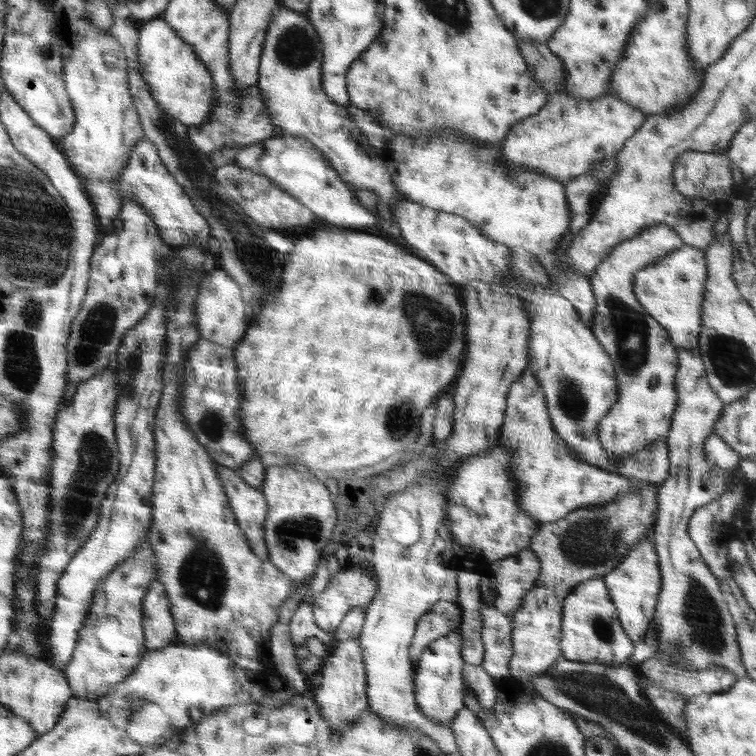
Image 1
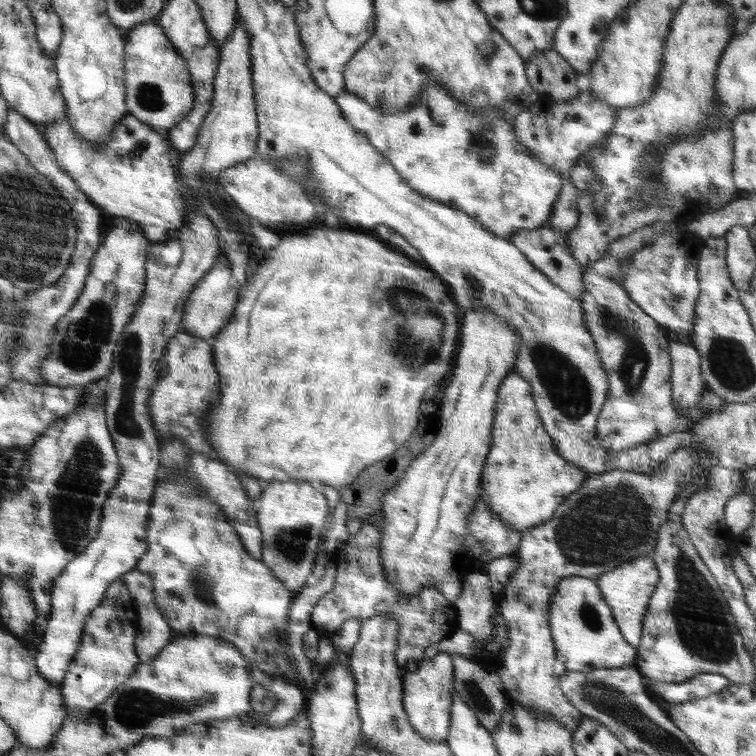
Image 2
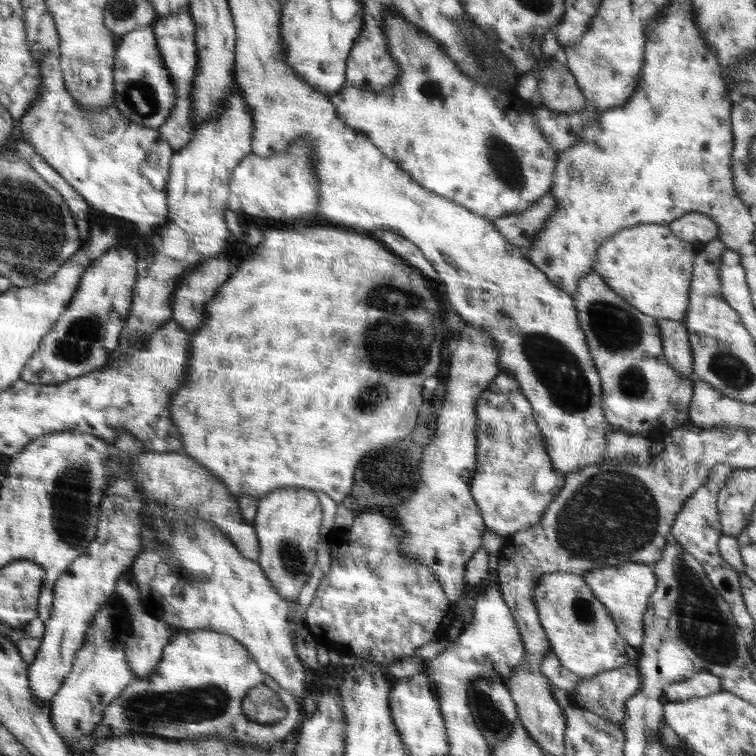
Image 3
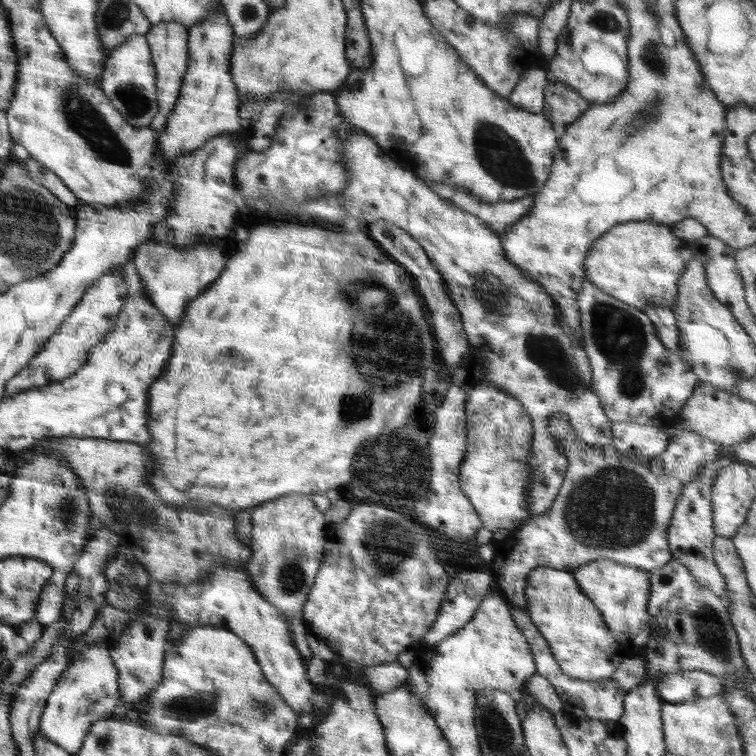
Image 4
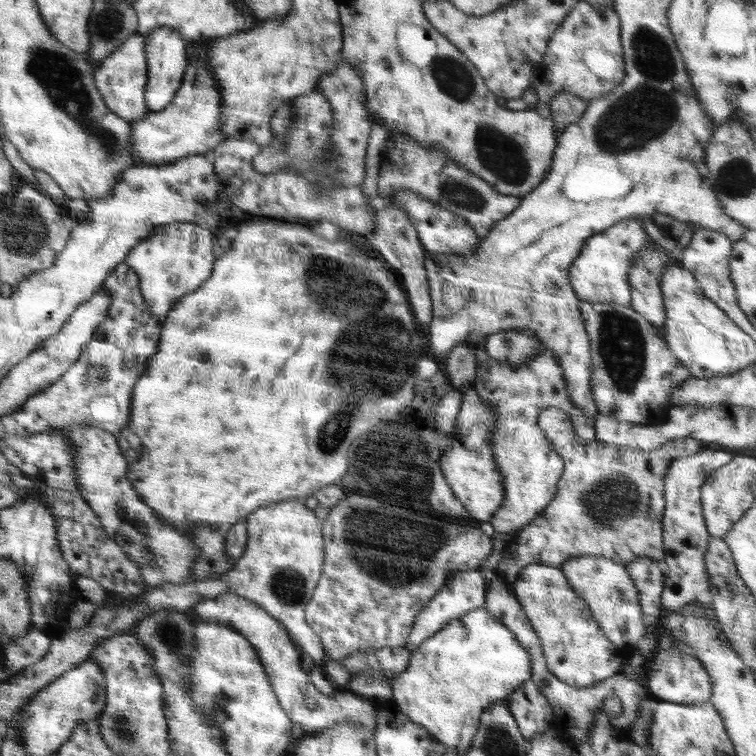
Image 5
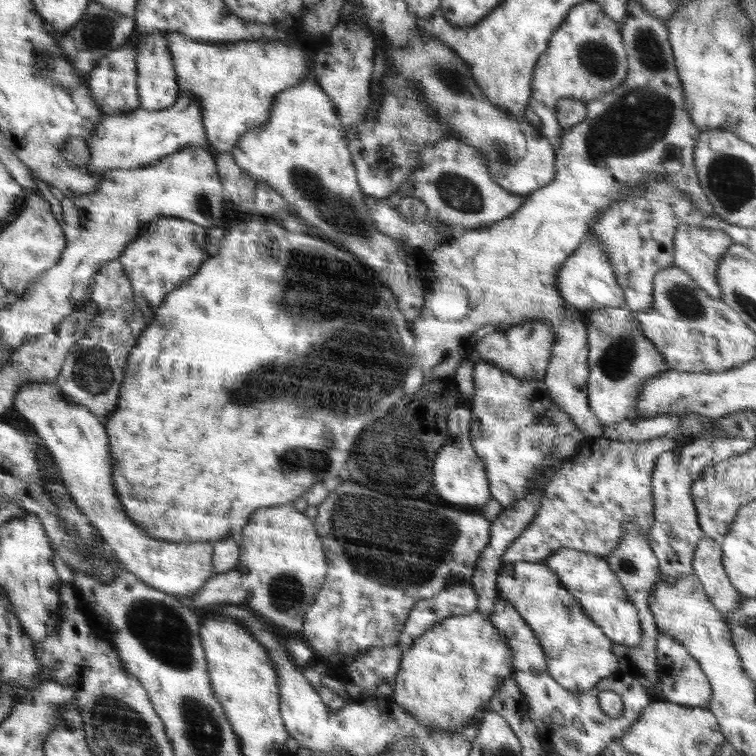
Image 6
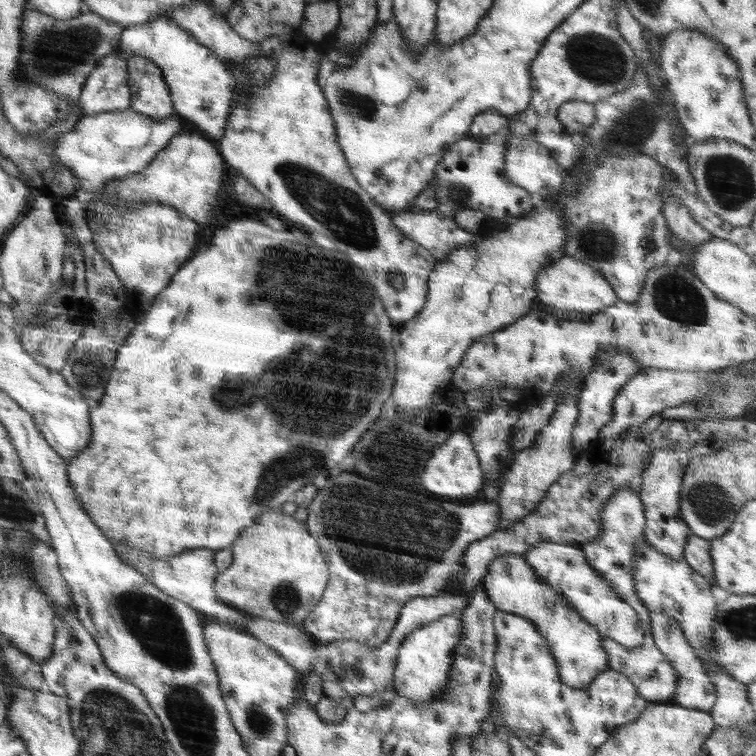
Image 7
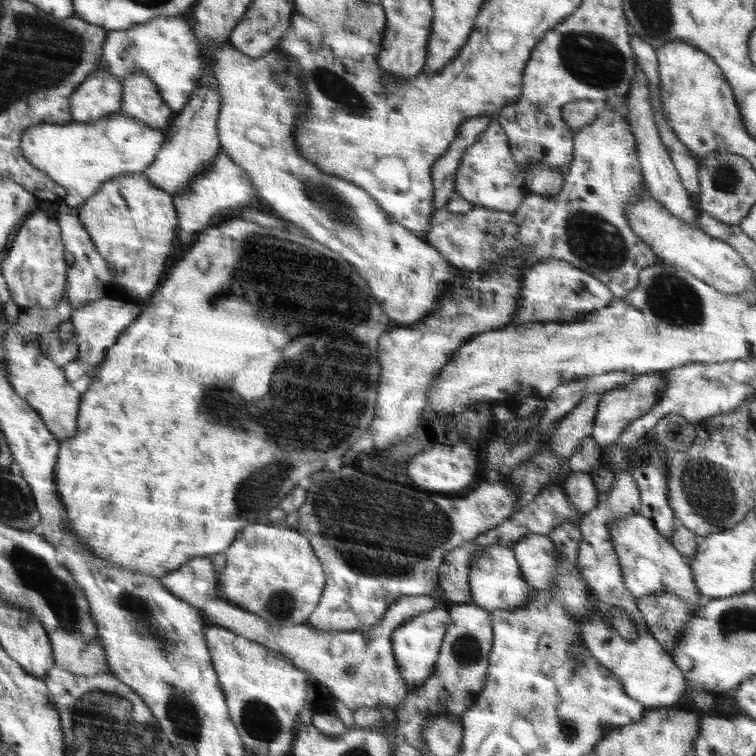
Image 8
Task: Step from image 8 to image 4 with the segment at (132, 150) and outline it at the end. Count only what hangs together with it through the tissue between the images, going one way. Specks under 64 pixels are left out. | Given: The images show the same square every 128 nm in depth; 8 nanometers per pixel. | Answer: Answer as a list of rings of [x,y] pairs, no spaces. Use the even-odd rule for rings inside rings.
[[[223,9],[211,10],[211,14],[196,26],[191,26],[188,37],[188,68],[182,81],[180,94],[163,131],[158,131],[158,148],[166,163],[172,164],[178,157],[198,151],[215,136],[239,132],[241,118],[236,85],[230,74],[230,59],[234,29]]]

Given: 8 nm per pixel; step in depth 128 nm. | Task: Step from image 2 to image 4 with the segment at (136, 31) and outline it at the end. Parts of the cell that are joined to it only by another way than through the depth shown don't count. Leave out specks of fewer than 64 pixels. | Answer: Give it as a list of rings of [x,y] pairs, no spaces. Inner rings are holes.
[[[144,34],[130,36],[120,46],[108,52],[99,88],[115,109],[135,127],[146,127],[157,115],[156,71],[151,59],[151,50]]]

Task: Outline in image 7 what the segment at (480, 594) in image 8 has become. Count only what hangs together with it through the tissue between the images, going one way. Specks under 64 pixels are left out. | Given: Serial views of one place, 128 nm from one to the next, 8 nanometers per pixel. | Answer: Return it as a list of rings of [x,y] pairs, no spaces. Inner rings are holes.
[[[512,553],[497,556],[488,565],[482,581],[488,600],[497,610],[530,620],[535,629],[544,636],[562,684],[582,690],[592,684],[598,673],[610,670],[608,655],[602,646],[604,636],[584,621],[561,592],[552,590],[523,556]]]

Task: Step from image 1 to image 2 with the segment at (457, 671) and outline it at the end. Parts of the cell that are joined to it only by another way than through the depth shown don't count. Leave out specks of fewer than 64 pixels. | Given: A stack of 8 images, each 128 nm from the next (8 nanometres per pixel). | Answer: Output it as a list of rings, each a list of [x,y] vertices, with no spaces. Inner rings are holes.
[[[441,651],[433,658],[422,658],[416,672],[406,673],[403,682],[402,708],[414,730],[426,740],[446,740],[450,726],[452,696],[455,691],[452,657]]]

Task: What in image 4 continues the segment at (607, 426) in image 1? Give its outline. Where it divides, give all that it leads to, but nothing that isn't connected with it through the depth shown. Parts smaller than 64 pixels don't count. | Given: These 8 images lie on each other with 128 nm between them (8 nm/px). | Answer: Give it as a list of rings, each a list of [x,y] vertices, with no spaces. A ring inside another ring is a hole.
[[[590,281],[582,284],[577,298],[582,327],[582,345],[589,358],[591,387],[598,395],[604,414],[610,421],[667,429],[680,422],[680,409],[700,383],[699,378],[680,355],[671,353],[658,338],[653,322],[639,308],[630,306],[600,291]]]

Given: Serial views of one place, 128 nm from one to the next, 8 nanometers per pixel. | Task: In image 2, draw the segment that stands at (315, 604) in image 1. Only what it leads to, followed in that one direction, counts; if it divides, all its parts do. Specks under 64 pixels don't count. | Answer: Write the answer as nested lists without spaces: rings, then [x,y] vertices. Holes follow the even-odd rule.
[[[361,522],[357,534],[348,537],[342,562],[336,564],[335,583],[332,590],[326,592],[314,606],[311,623],[320,636],[331,638],[338,632],[343,623],[352,617],[358,622],[367,618],[387,614],[398,621],[398,650],[396,663],[405,668],[408,660],[420,662],[424,658],[426,648],[439,643],[459,631],[459,616],[453,602],[444,598],[438,590],[425,586],[415,597],[397,597],[401,594],[387,579],[383,562],[381,561],[381,542],[383,532],[373,524]]]

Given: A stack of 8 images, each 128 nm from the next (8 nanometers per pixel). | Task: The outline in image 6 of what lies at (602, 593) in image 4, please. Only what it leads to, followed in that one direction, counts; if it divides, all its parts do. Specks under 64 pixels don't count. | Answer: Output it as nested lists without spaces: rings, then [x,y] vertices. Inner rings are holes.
[[[561,548],[555,550],[542,562],[553,570],[564,588],[570,591],[580,603],[585,614],[601,628],[602,633],[613,643],[624,646],[636,646],[642,641],[640,612],[630,602],[628,593],[618,582],[610,565],[604,557],[581,550]]]

